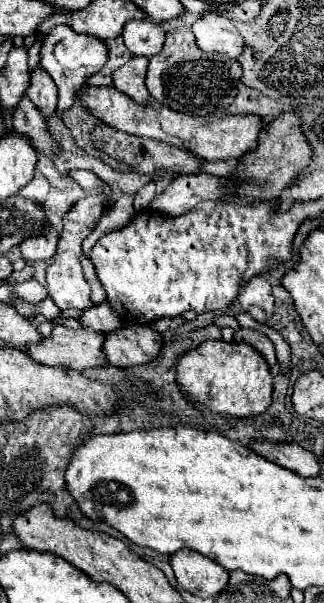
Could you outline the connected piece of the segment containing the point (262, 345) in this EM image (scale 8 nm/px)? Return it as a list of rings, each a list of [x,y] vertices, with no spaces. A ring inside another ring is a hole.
[[[242,328],[236,332],[236,340],[238,342],[246,342],[250,344],[254,350],[258,350],[266,362],[274,368],[276,366],[276,354],[274,354],[274,344],[260,332],[254,332],[254,330],[248,330],[248,328]]]

